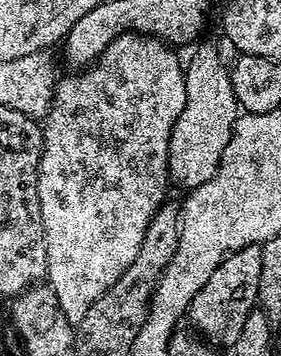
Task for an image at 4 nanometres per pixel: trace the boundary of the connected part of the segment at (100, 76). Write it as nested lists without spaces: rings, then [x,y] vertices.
[[[124,34],[117,36],[106,48],[102,51],[101,56],[97,57],[92,63],[84,69],[82,76],[77,76],[72,80],[71,77],[63,75],[56,81],[56,88],[53,91],[53,100],[49,112],[43,119],[43,127],[41,130],[41,161],[39,162],[39,170],[37,171],[37,189],[39,190],[39,210],[41,211],[41,221],[43,222],[43,230],[45,231],[45,249],[47,250],[47,283],[53,289],[55,298],[59,298],[59,310],[67,317],[70,324],[76,326],[80,324],[82,318],[87,314],[89,307],[104,294],[108,288],[119,278],[119,274],[123,274],[123,270],[127,270],[127,266],[131,266],[131,262],[135,262],[135,254],[139,254],[139,246],[143,246],[143,234],[147,234],[147,226],[151,222],[151,218],[157,211],[166,203],[165,191],[171,188],[171,181],[168,172],[168,143],[171,142],[172,127],[175,126],[176,119],[182,113],[184,103],[187,102],[187,90],[185,89],[185,69],[183,60],[173,53],[174,49],[170,47],[162,39],[146,38],[141,34]]]

